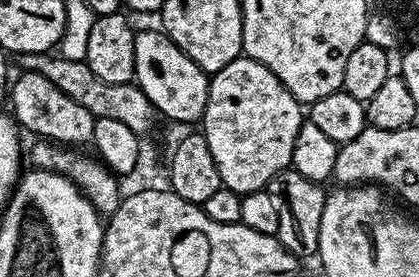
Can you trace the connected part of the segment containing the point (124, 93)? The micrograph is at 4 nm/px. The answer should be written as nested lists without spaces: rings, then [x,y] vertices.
[[[54,52],[23,54],[20,62],[22,62],[21,69],[23,71],[44,76],[44,80],[56,84],[56,88],[60,88],[60,92],[64,92],[64,96],[72,96],[72,100],[76,100],[76,104],[84,104],[84,108],[88,108],[88,112],[92,112],[94,118],[120,120],[120,124],[132,128],[132,132],[136,132],[139,136],[146,136],[146,133],[154,126],[154,118],[156,119],[154,105],[133,81],[110,84],[105,80],[100,80],[86,61],[68,60]]]

